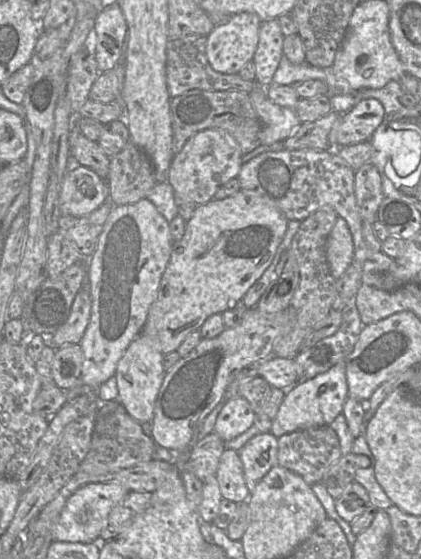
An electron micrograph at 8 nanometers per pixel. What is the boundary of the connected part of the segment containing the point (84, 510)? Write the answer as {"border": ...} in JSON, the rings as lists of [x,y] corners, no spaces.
{"border":[[[89,483],[71,494],[50,533],[51,541],[93,543],[99,542],[102,529],[112,509],[129,490],[117,483]]]}

